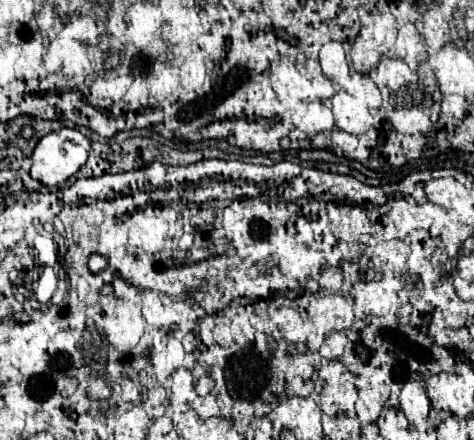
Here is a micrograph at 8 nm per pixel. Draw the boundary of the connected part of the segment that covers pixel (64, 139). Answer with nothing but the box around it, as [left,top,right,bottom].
[32,127,90,187]

